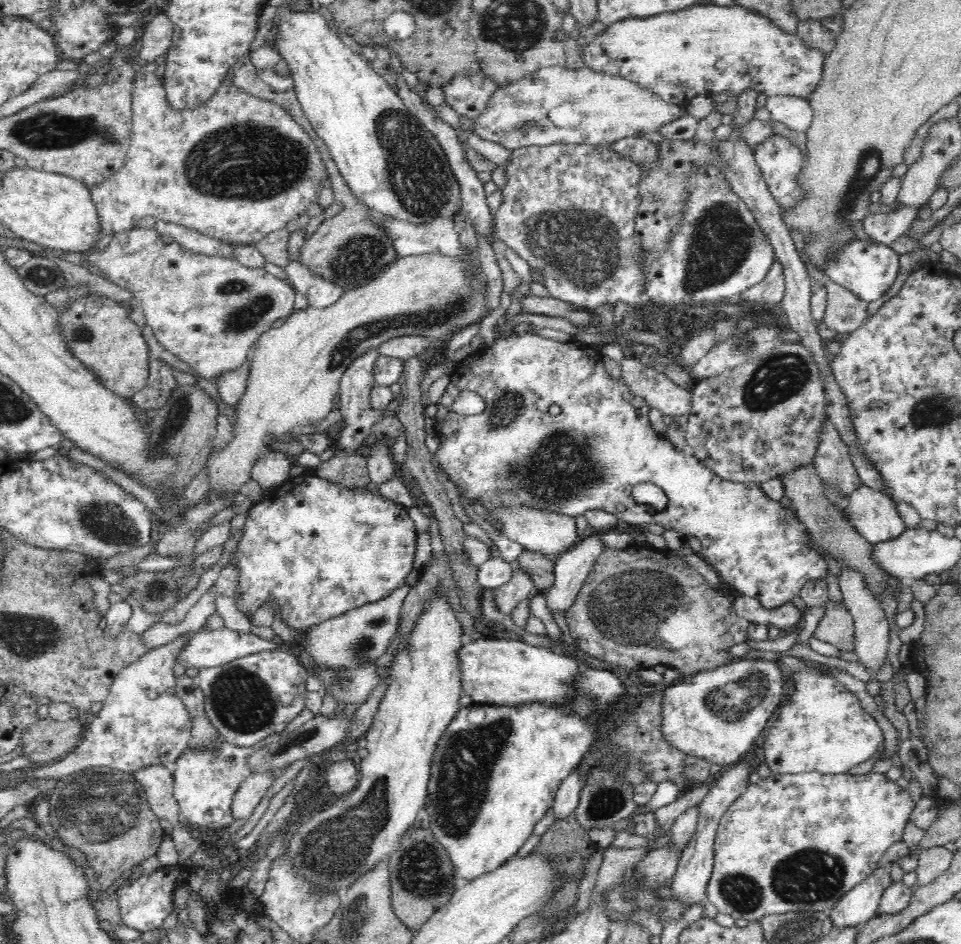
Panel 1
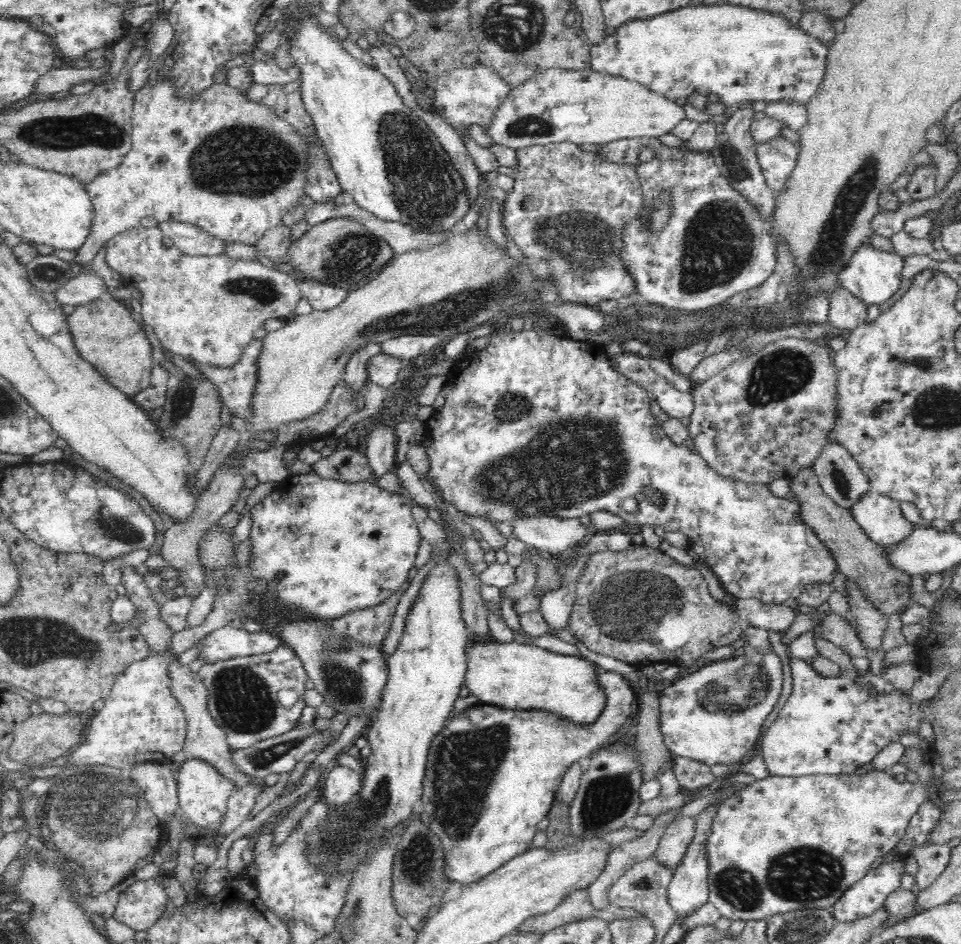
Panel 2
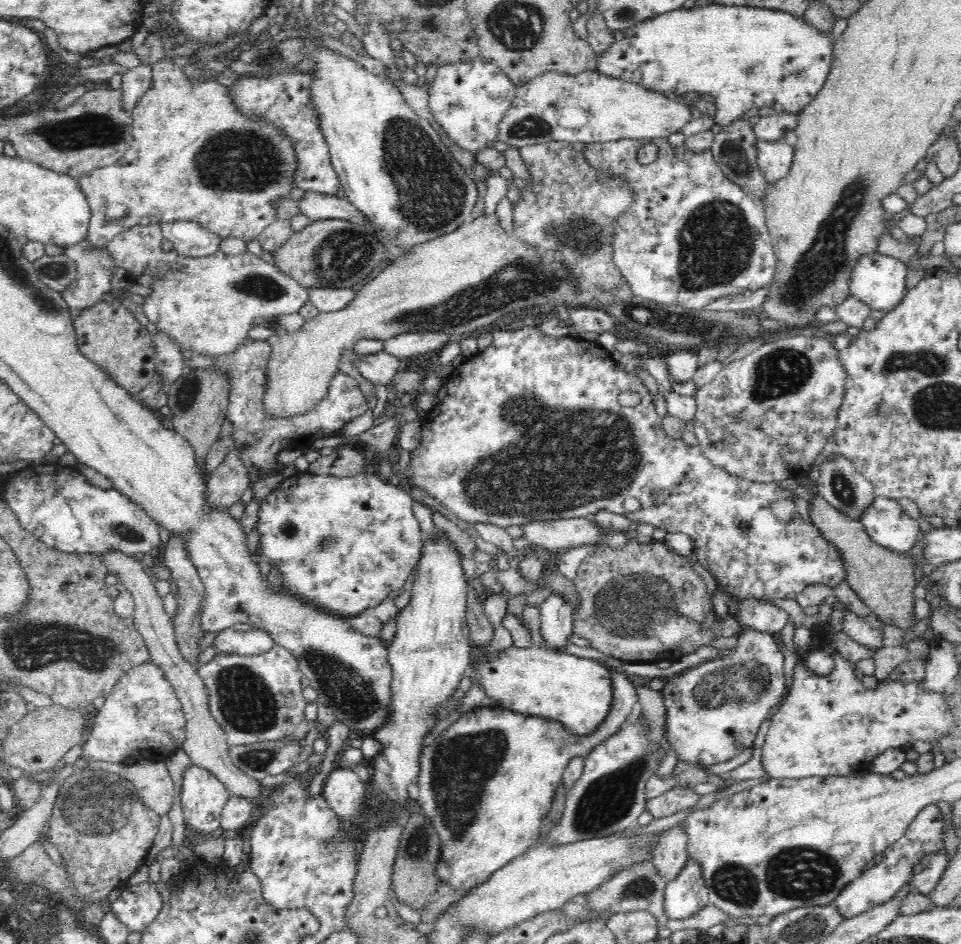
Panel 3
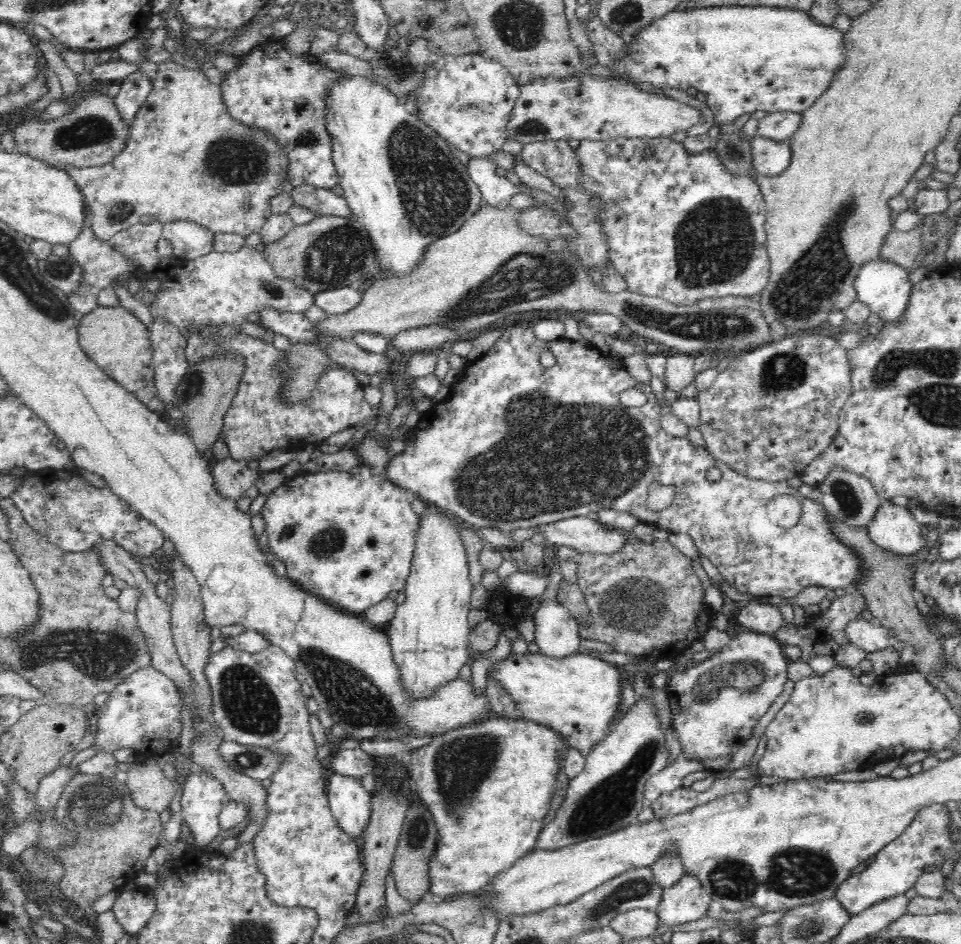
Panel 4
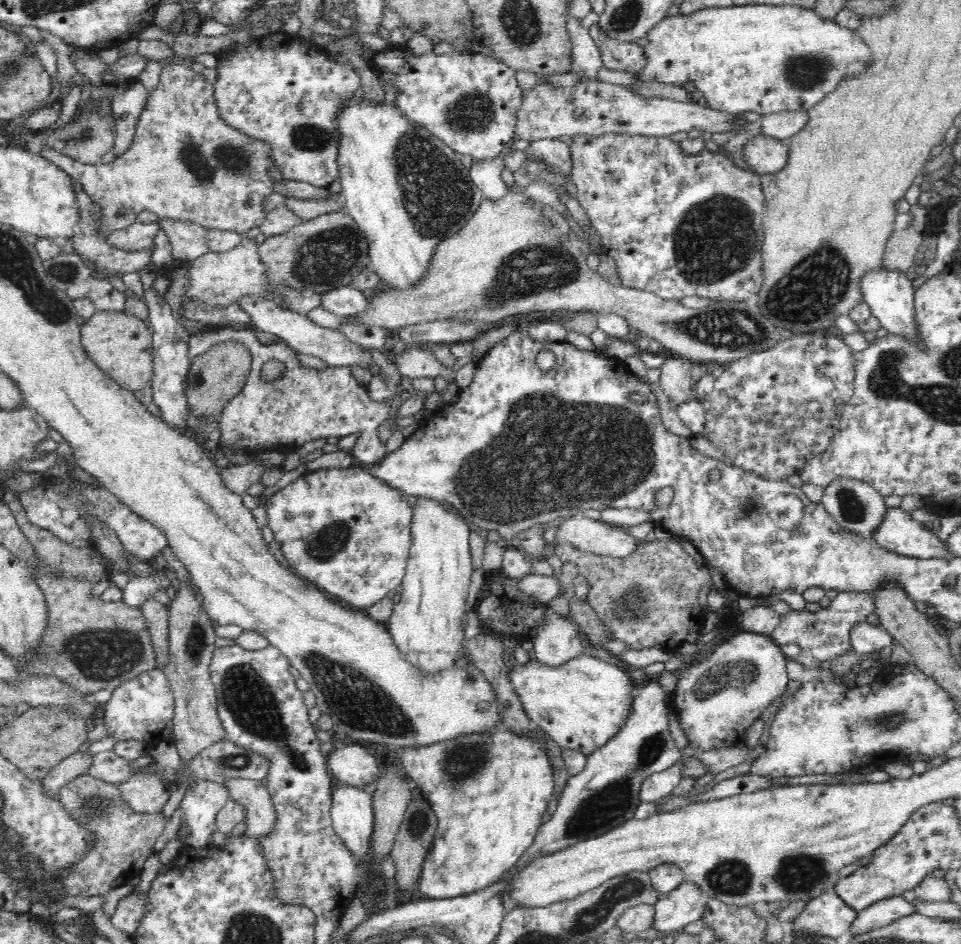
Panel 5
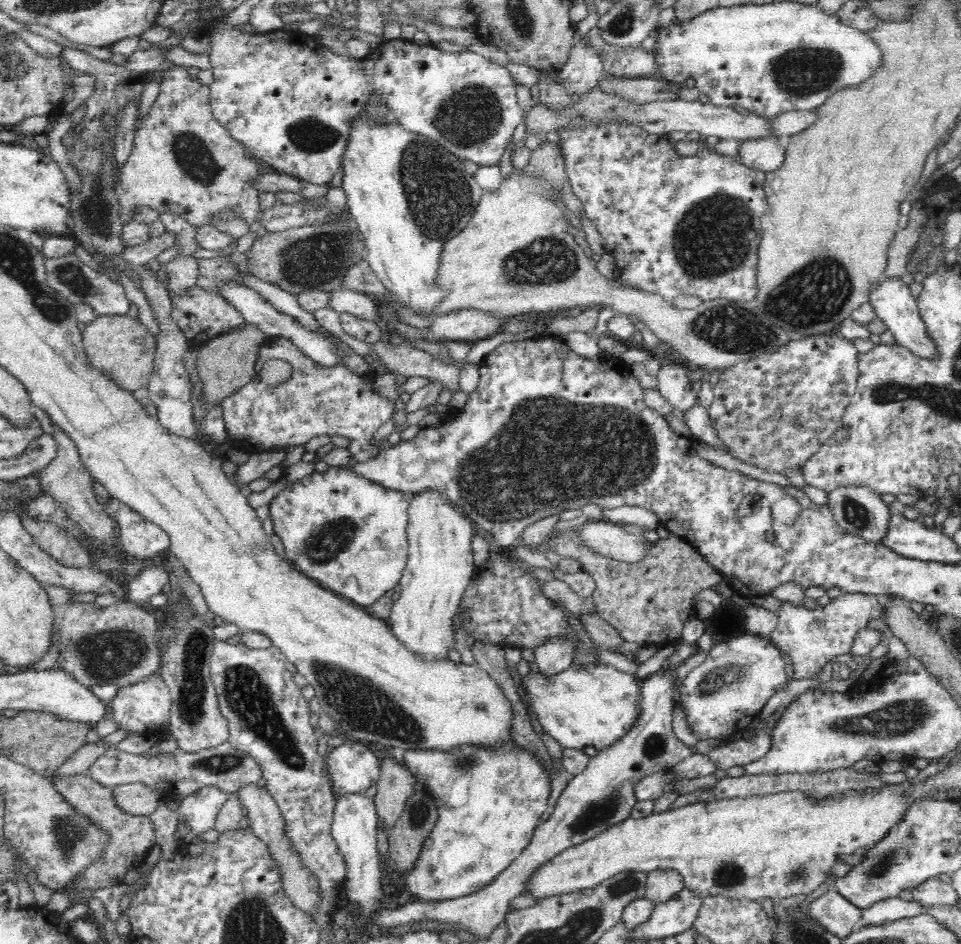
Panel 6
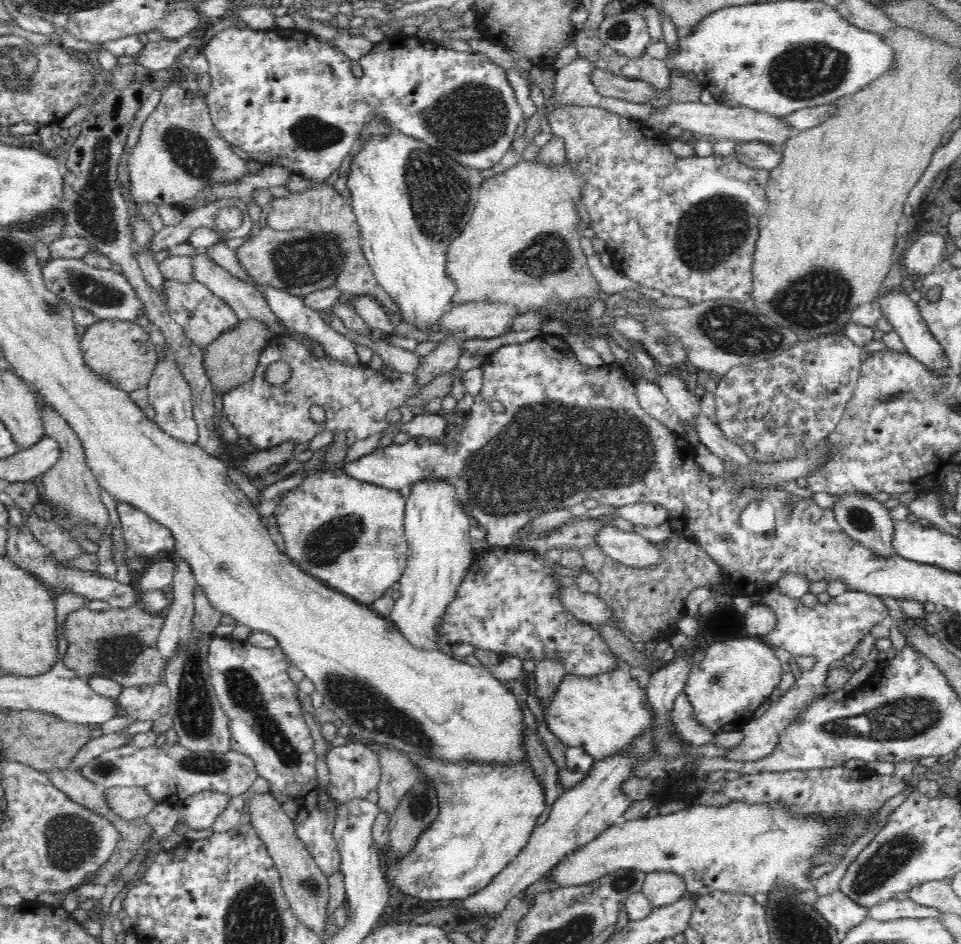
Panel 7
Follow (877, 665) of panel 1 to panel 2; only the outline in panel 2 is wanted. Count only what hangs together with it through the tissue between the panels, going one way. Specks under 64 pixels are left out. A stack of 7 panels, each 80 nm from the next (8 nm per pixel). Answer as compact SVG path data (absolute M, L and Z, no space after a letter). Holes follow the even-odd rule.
M847 581L848 594L846 600L851 605L851 612L859 625L858 636L867 648L881 649L882 639L888 627L886 616L874 609L860 593L860 589Z

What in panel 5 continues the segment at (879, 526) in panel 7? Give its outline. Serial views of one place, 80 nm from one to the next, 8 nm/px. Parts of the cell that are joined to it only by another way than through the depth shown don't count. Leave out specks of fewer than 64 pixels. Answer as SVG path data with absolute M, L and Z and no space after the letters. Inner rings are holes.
M836 478L830 486L824 488L820 501L824 503L826 510L836 519L838 524L864 538L870 538L876 534L878 526L884 522L884 516L888 512L884 496L878 494L873 486L859 482L859 480Z

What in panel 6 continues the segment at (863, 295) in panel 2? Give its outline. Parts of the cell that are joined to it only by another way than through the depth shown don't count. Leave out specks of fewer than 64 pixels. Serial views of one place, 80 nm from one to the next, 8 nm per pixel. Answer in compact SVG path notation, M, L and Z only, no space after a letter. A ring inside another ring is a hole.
M886 278L886 280L882 280L880 284L876 284L876 287L872 288L870 303L874 305L876 316L886 324L888 330L892 332L900 346L909 348L909 351L914 356L923 360L937 360L936 358L939 355L938 345L928 335L928 329L920 316L917 300L912 296L908 285L904 281L900 278Z

